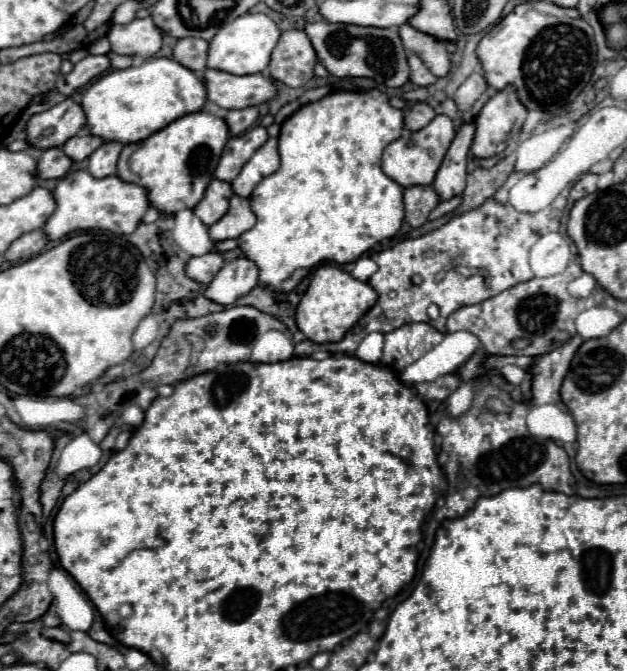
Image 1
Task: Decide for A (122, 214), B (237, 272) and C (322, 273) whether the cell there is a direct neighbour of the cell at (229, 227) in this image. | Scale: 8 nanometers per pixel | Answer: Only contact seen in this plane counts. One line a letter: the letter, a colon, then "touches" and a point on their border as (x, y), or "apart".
A: apart
B: apart
C: apart

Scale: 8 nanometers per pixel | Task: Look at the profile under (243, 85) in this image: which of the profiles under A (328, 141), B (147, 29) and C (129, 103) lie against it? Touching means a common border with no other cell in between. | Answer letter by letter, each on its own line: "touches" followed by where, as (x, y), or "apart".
A: apart
B: apart
C: touches (205, 89)

